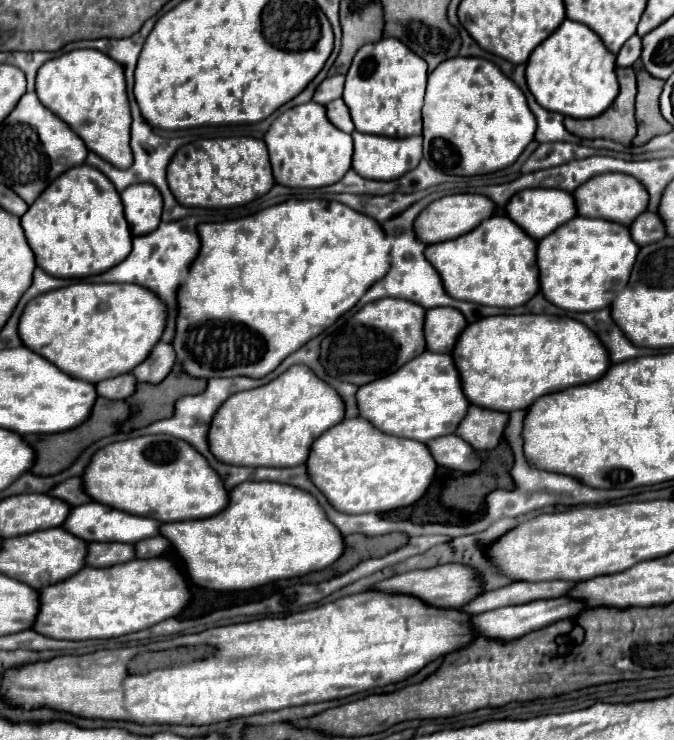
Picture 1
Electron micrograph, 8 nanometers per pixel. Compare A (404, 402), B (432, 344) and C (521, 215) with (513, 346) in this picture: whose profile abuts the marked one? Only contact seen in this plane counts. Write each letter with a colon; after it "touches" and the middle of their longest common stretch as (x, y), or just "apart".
A: touches (459, 378)
B: touches (458, 337)
C: apart

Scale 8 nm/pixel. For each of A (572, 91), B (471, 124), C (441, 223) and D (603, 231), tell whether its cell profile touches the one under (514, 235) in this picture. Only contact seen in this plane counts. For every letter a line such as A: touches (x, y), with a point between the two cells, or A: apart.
A: apart
B: apart
C: touches (464, 233)
D: touches (537, 267)

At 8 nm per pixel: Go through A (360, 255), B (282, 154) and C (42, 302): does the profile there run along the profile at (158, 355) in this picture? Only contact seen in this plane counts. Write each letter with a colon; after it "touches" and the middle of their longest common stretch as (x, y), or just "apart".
A: touches (174, 352)
B: apart
C: touches (145, 356)

